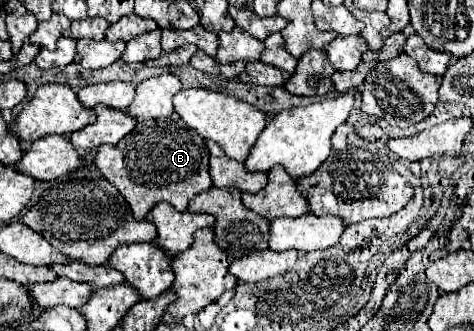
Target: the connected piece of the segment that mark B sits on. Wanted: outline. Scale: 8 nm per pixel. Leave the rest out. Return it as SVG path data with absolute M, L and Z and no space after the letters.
M173 114L163 120L143 120L119 144L103 144L95 156L99 172L117 186L129 202L137 220L147 218L147 212L157 202L169 202L177 210L187 210L193 196L213 186L209 176L209 150L205 140Z

